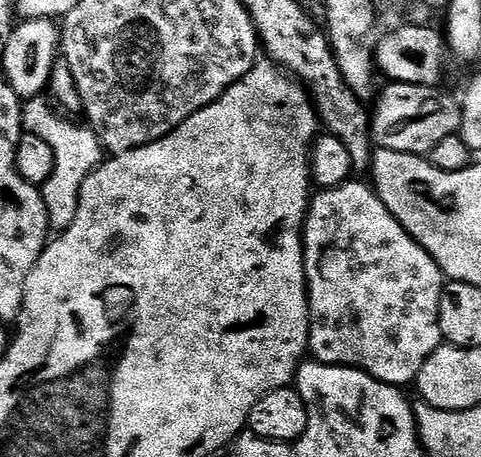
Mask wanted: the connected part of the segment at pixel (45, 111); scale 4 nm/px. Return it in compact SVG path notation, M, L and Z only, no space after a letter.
M44 98L30 99L23 107L23 127L28 134L43 137L47 145L51 145L51 153L55 153L55 167L51 177L40 184L39 190L45 208L49 214L49 225L54 232L60 233L75 221L75 213L79 213L79 197L83 189L83 181L103 162L103 148L92 127L72 123L69 119L60 119L45 104Z

